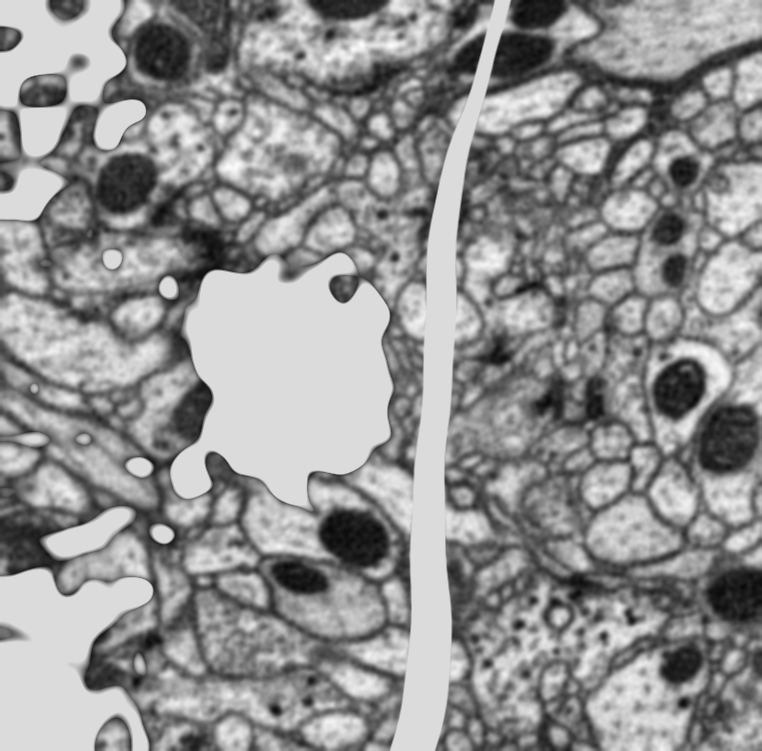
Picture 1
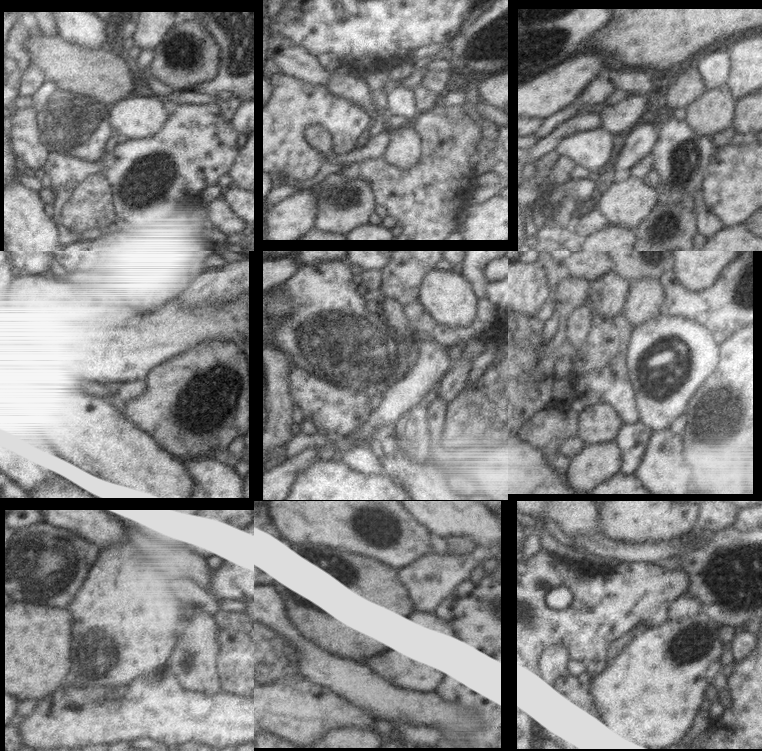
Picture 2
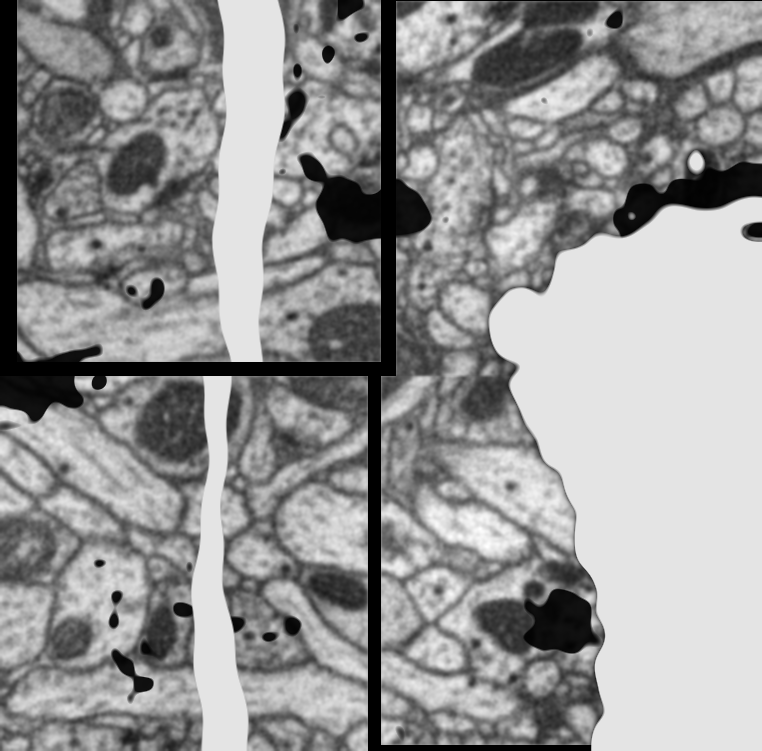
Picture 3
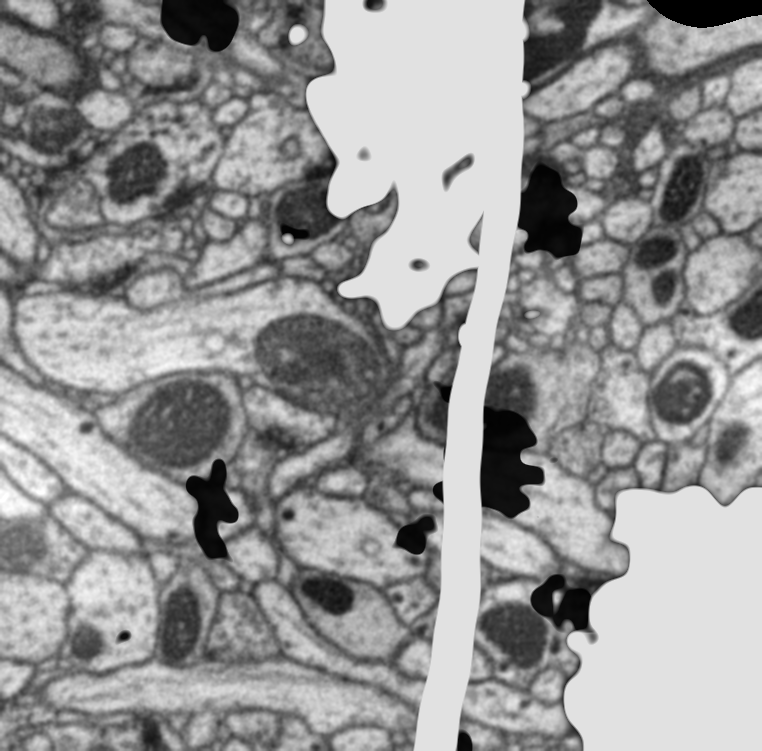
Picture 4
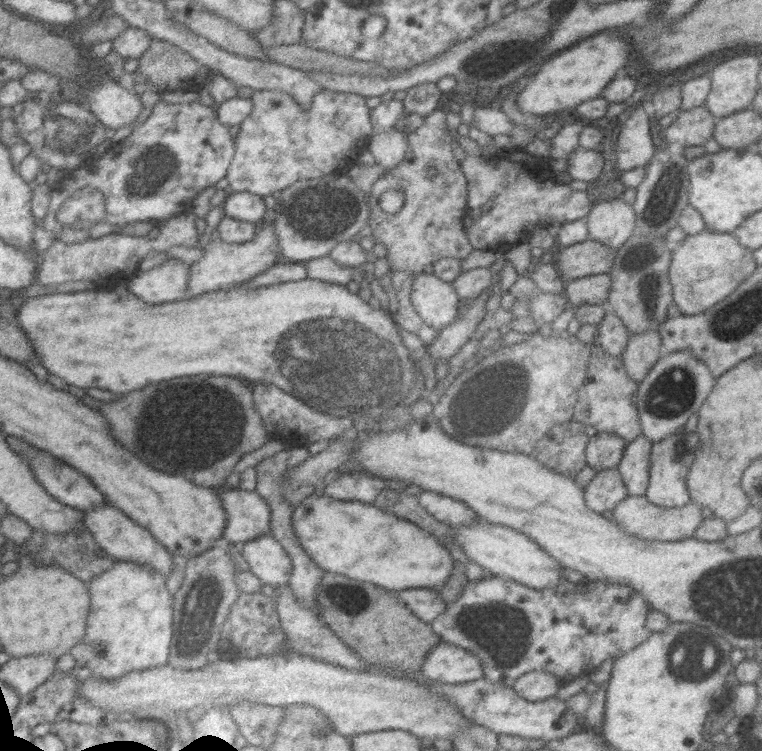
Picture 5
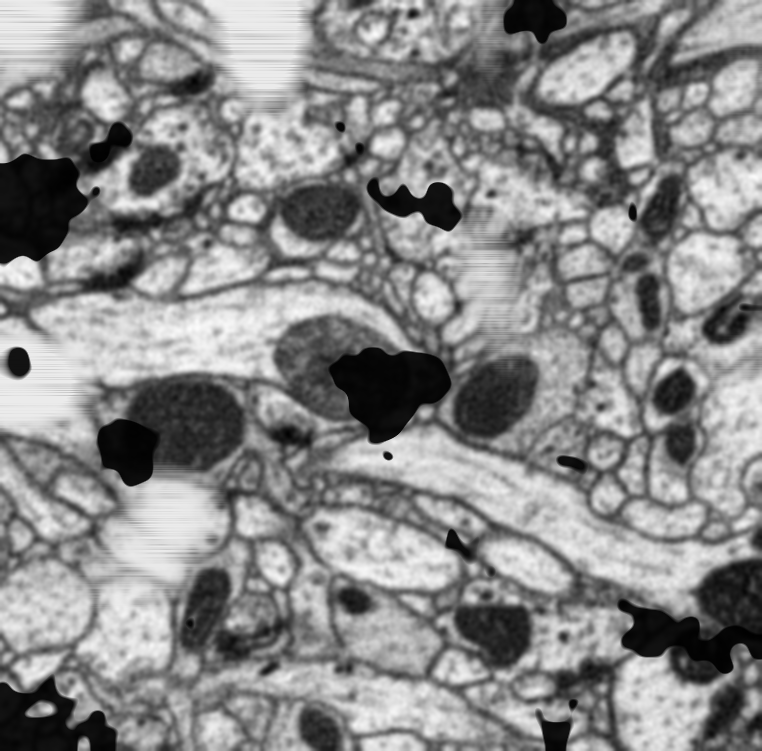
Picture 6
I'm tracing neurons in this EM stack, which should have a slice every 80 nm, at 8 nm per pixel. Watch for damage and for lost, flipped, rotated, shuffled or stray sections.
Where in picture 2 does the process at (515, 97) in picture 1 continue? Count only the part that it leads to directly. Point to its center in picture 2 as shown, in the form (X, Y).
(546, 93)

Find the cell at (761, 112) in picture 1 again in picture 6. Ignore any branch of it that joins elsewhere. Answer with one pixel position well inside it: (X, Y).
(747, 130)

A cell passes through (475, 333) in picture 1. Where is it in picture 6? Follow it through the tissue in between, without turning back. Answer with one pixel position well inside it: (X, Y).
(435, 302)

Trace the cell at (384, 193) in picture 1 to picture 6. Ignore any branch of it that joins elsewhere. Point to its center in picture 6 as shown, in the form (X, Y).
(386, 144)

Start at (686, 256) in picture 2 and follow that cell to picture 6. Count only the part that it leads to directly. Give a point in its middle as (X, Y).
(704, 268)

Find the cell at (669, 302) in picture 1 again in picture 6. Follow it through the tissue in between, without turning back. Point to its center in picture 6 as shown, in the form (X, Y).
(642, 357)

